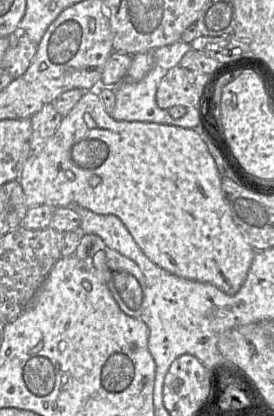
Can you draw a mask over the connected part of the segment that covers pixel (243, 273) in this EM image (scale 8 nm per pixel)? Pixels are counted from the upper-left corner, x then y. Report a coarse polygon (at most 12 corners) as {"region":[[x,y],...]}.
{"region":[[98,90],[19,182],[115,215],[156,265],[228,295],[257,251],[198,129]]}

